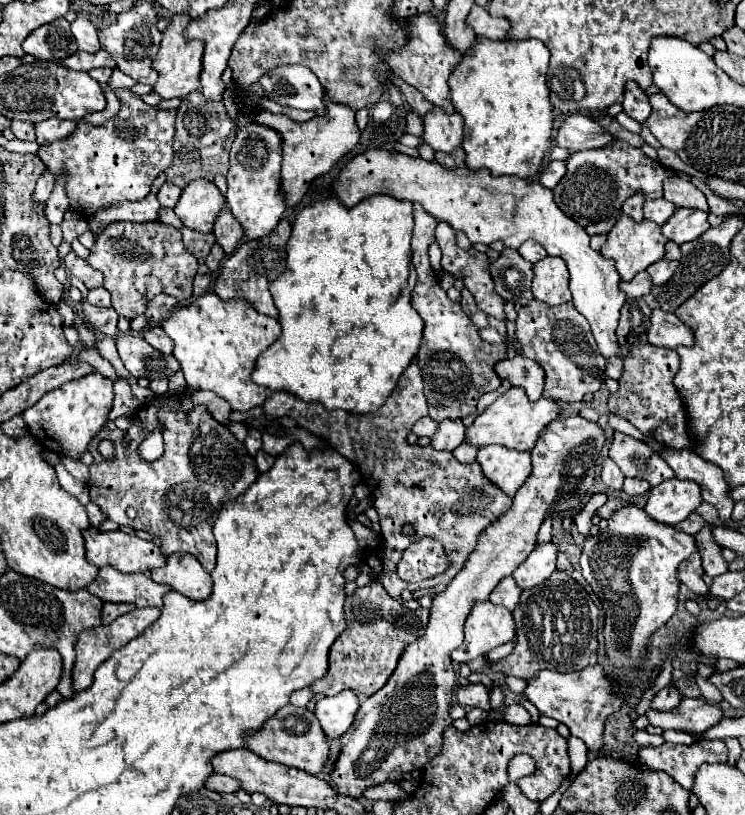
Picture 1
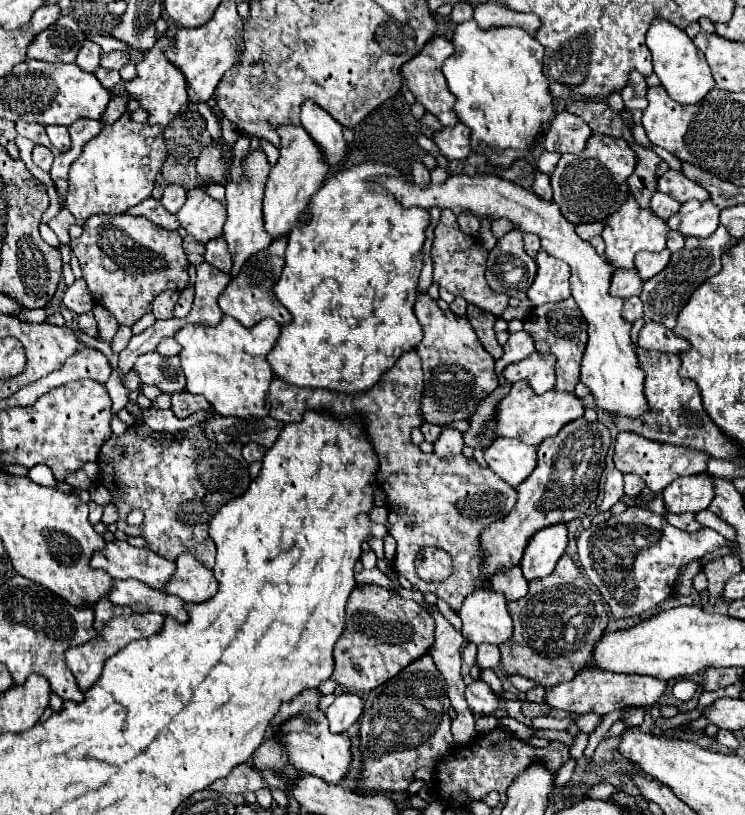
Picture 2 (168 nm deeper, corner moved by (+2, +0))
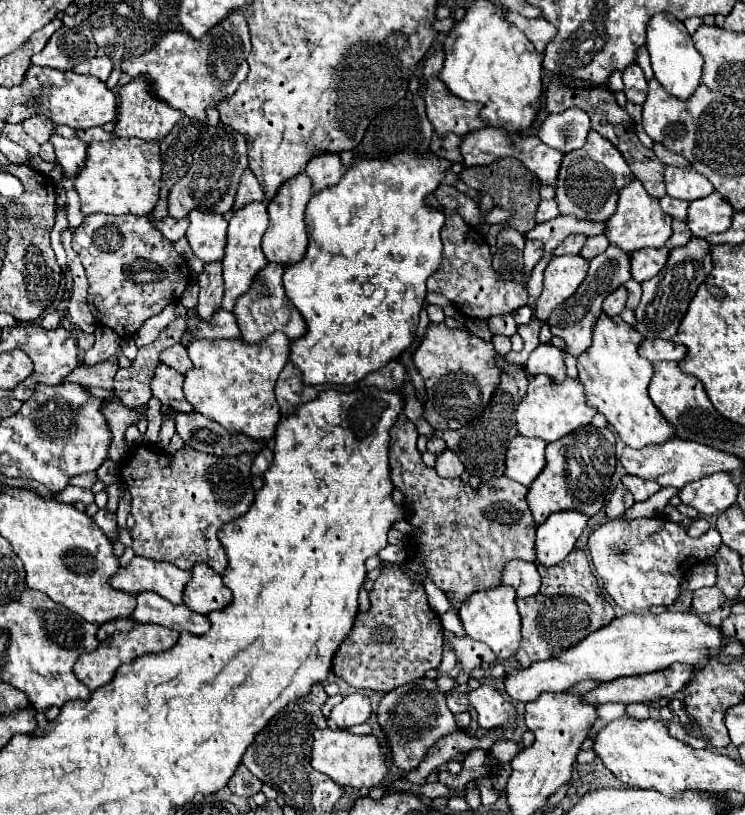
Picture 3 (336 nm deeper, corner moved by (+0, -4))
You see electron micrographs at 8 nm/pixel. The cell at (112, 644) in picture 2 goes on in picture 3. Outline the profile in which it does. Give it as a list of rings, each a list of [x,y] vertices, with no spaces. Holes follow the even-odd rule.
[[[136,625],[132,631],[128,633],[116,633],[112,635],[110,639],[102,641],[100,647],[92,653],[84,653],[76,665],[74,665],[74,675],[90,689],[90,691],[96,691],[98,687],[104,687],[116,673],[116,669],[124,663],[132,663],[136,657],[140,655],[146,655],[146,653],[162,653],[170,647],[176,645],[178,641],[178,631],[174,629],[166,629],[162,625]]]

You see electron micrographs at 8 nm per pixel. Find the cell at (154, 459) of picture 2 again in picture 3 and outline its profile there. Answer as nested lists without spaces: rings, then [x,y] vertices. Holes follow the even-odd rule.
[[[136,445],[128,451],[128,457],[120,465],[122,485],[132,493],[132,515],[136,525],[132,527],[134,539],[134,553],[154,559],[154,561],[168,561],[180,569],[190,571],[196,563],[208,563],[218,575],[226,571],[228,557],[218,541],[218,531],[222,525],[246,515],[254,501],[254,487],[252,487],[252,461],[256,453],[242,453],[236,457],[214,457],[208,453],[194,451],[190,447],[182,447],[176,455],[168,455],[158,451],[152,445]]]

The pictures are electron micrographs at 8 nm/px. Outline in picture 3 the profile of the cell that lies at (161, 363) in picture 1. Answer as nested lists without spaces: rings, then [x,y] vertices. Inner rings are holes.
[[[160,363],[152,379],[152,395],[164,405],[172,405],[174,409],[188,413],[192,411],[192,405],[184,397],[182,383],[184,383],[184,375]]]

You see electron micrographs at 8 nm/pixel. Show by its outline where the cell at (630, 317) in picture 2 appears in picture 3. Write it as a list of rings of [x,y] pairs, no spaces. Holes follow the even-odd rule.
[[[630,279],[628,283],[624,283],[624,287],[626,287],[626,291],[628,291],[628,303],[626,303],[626,307],[634,311],[634,309],[638,307],[638,303],[640,303],[640,295],[642,295],[640,283],[634,281],[634,279]]]

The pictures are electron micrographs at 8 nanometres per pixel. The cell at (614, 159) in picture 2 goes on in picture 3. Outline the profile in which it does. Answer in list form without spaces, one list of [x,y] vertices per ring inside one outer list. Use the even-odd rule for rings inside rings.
[[[590,131],[588,141],[582,149],[570,151],[560,167],[556,203],[562,215],[574,215],[588,221],[608,221],[616,213],[618,193],[632,179],[632,171],[620,151],[604,139],[600,133]]]

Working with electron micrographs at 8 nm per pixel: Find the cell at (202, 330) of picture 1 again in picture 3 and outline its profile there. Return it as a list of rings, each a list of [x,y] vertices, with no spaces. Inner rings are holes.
[[[272,333],[266,341],[246,345],[242,339],[194,339],[188,355],[194,369],[186,373],[184,395],[194,411],[214,419],[230,433],[242,433],[252,441],[268,443],[280,421],[280,409],[274,399],[274,383],[288,361],[290,341],[282,333]]]

